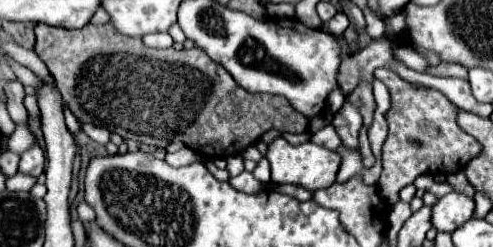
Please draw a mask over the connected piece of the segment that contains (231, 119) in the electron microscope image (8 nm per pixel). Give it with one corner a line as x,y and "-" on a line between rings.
36,24
36,54
54,76
66,106
82,124
102,126
120,134
124,140
136,140
166,148
170,142
182,142
202,156
228,158
242,154
248,146
256,144
264,132
276,128
280,132
306,132
308,120
296,112
284,96
252,94
240,88
234,78
200,48
192,50
158,50
144,46
142,38
120,34
112,24
88,24
80,30
54,28

